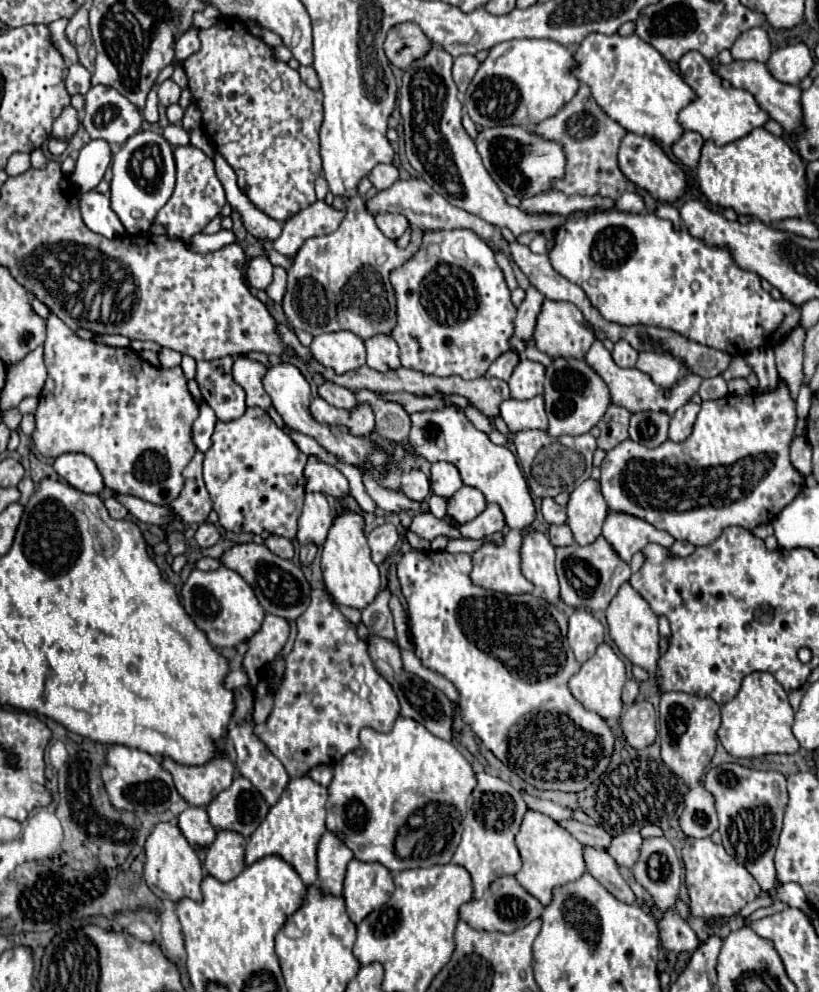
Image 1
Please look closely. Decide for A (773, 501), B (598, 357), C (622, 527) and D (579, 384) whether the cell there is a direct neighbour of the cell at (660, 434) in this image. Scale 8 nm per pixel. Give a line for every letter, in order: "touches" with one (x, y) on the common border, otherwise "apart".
A: touches (645, 446)
B: touches (652, 410)
C: apart
D: apart

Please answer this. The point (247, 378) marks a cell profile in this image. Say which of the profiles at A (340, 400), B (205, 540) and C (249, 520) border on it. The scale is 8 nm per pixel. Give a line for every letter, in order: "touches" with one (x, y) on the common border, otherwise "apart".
A: apart
B: apart
C: touches (257, 406)

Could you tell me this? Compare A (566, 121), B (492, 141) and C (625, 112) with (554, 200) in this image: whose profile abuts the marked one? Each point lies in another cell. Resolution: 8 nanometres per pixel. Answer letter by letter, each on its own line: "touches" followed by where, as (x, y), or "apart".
A: touches (581, 195)
B: touches (536, 194)
C: apart

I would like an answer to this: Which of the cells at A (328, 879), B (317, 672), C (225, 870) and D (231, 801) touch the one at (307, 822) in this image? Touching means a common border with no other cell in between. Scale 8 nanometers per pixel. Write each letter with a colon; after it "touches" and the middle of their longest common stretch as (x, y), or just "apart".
A: touches (316, 856)
B: touches (297, 776)
C: touches (244, 852)
D: touches (259, 822)

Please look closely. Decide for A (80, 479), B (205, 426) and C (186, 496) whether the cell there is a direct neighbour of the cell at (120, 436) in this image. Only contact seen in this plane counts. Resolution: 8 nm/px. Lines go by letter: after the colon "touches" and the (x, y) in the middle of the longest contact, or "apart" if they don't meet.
A: touches (91, 459)
B: touches (191, 428)
C: touches (183, 479)

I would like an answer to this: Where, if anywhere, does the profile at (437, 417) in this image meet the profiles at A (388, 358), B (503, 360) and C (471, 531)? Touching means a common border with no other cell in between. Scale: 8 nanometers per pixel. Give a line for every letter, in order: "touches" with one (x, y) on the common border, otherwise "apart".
A: apart
B: apart
C: touches (500, 509)

